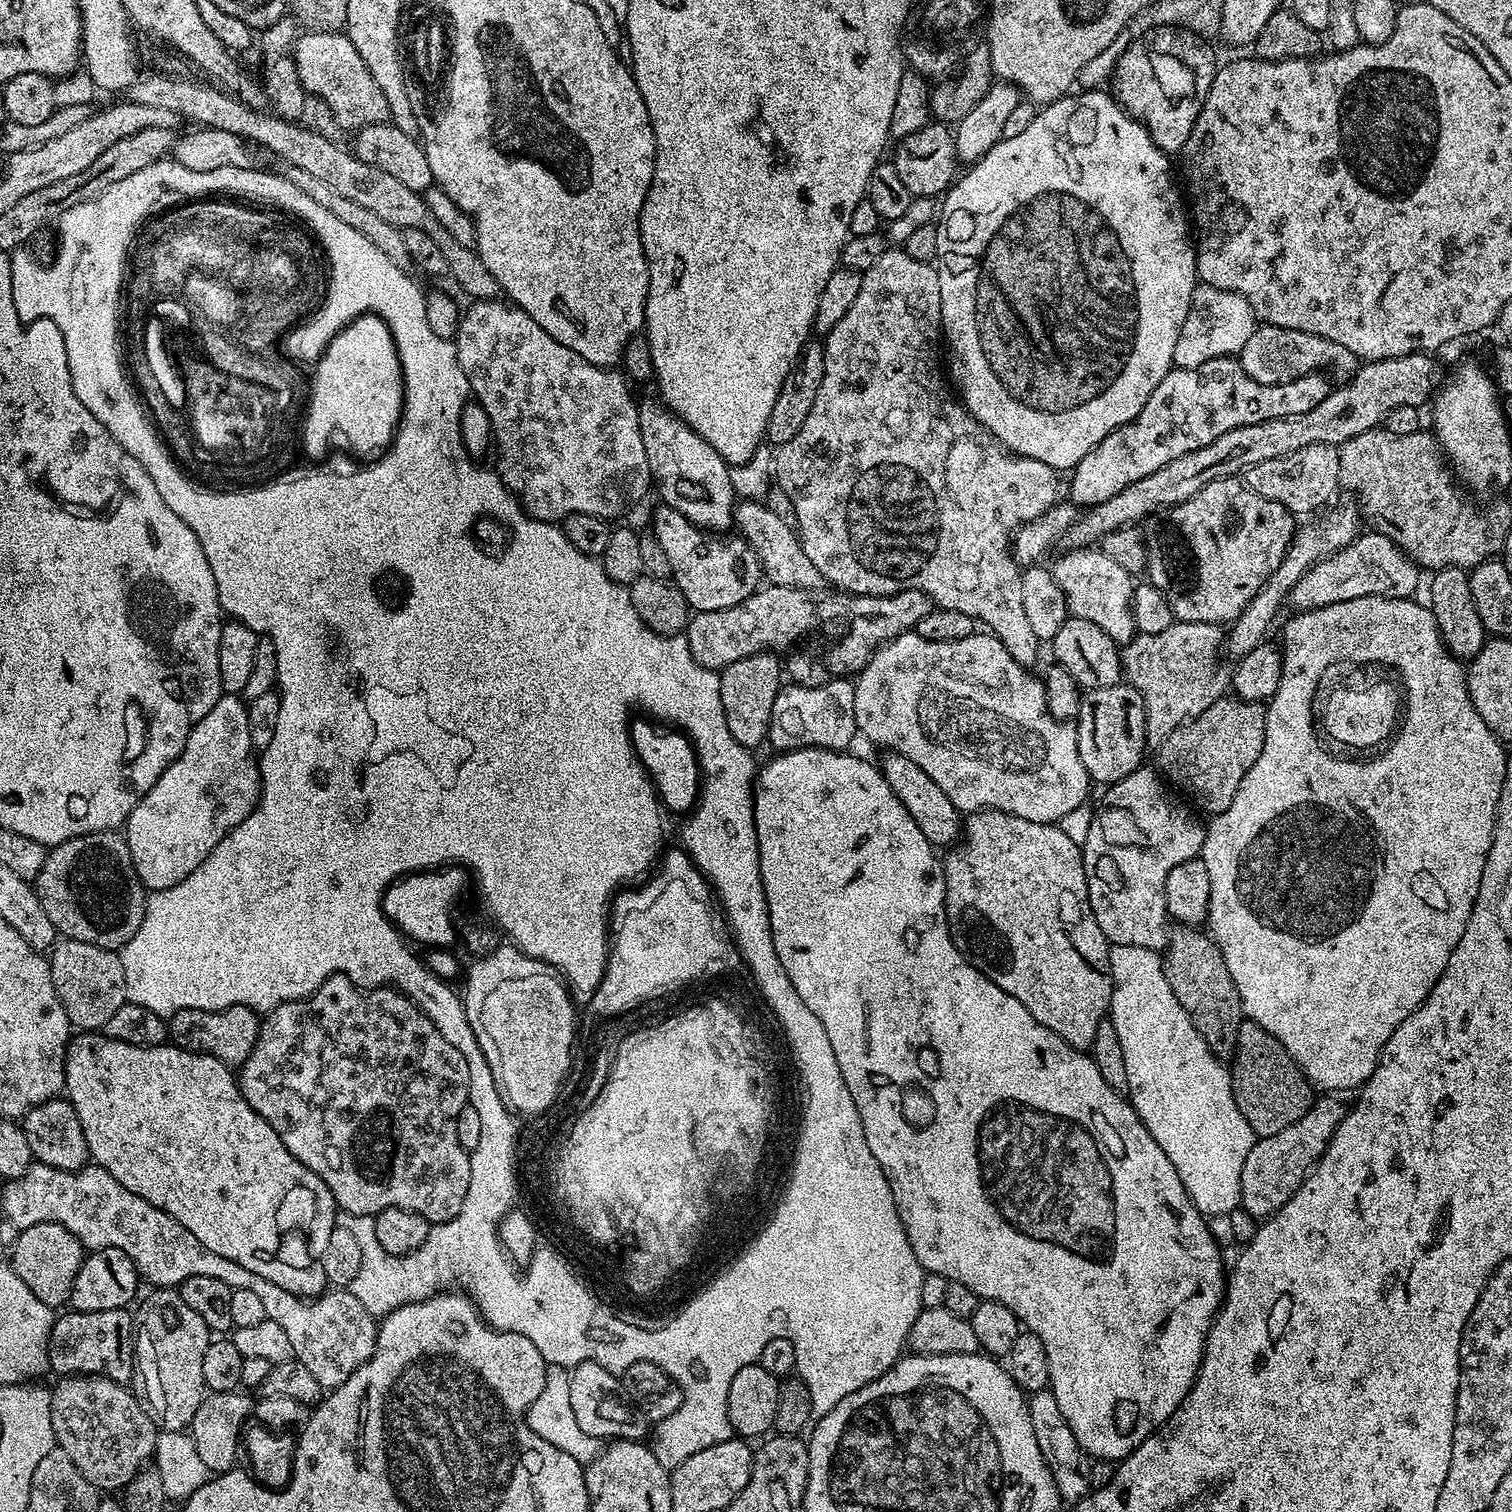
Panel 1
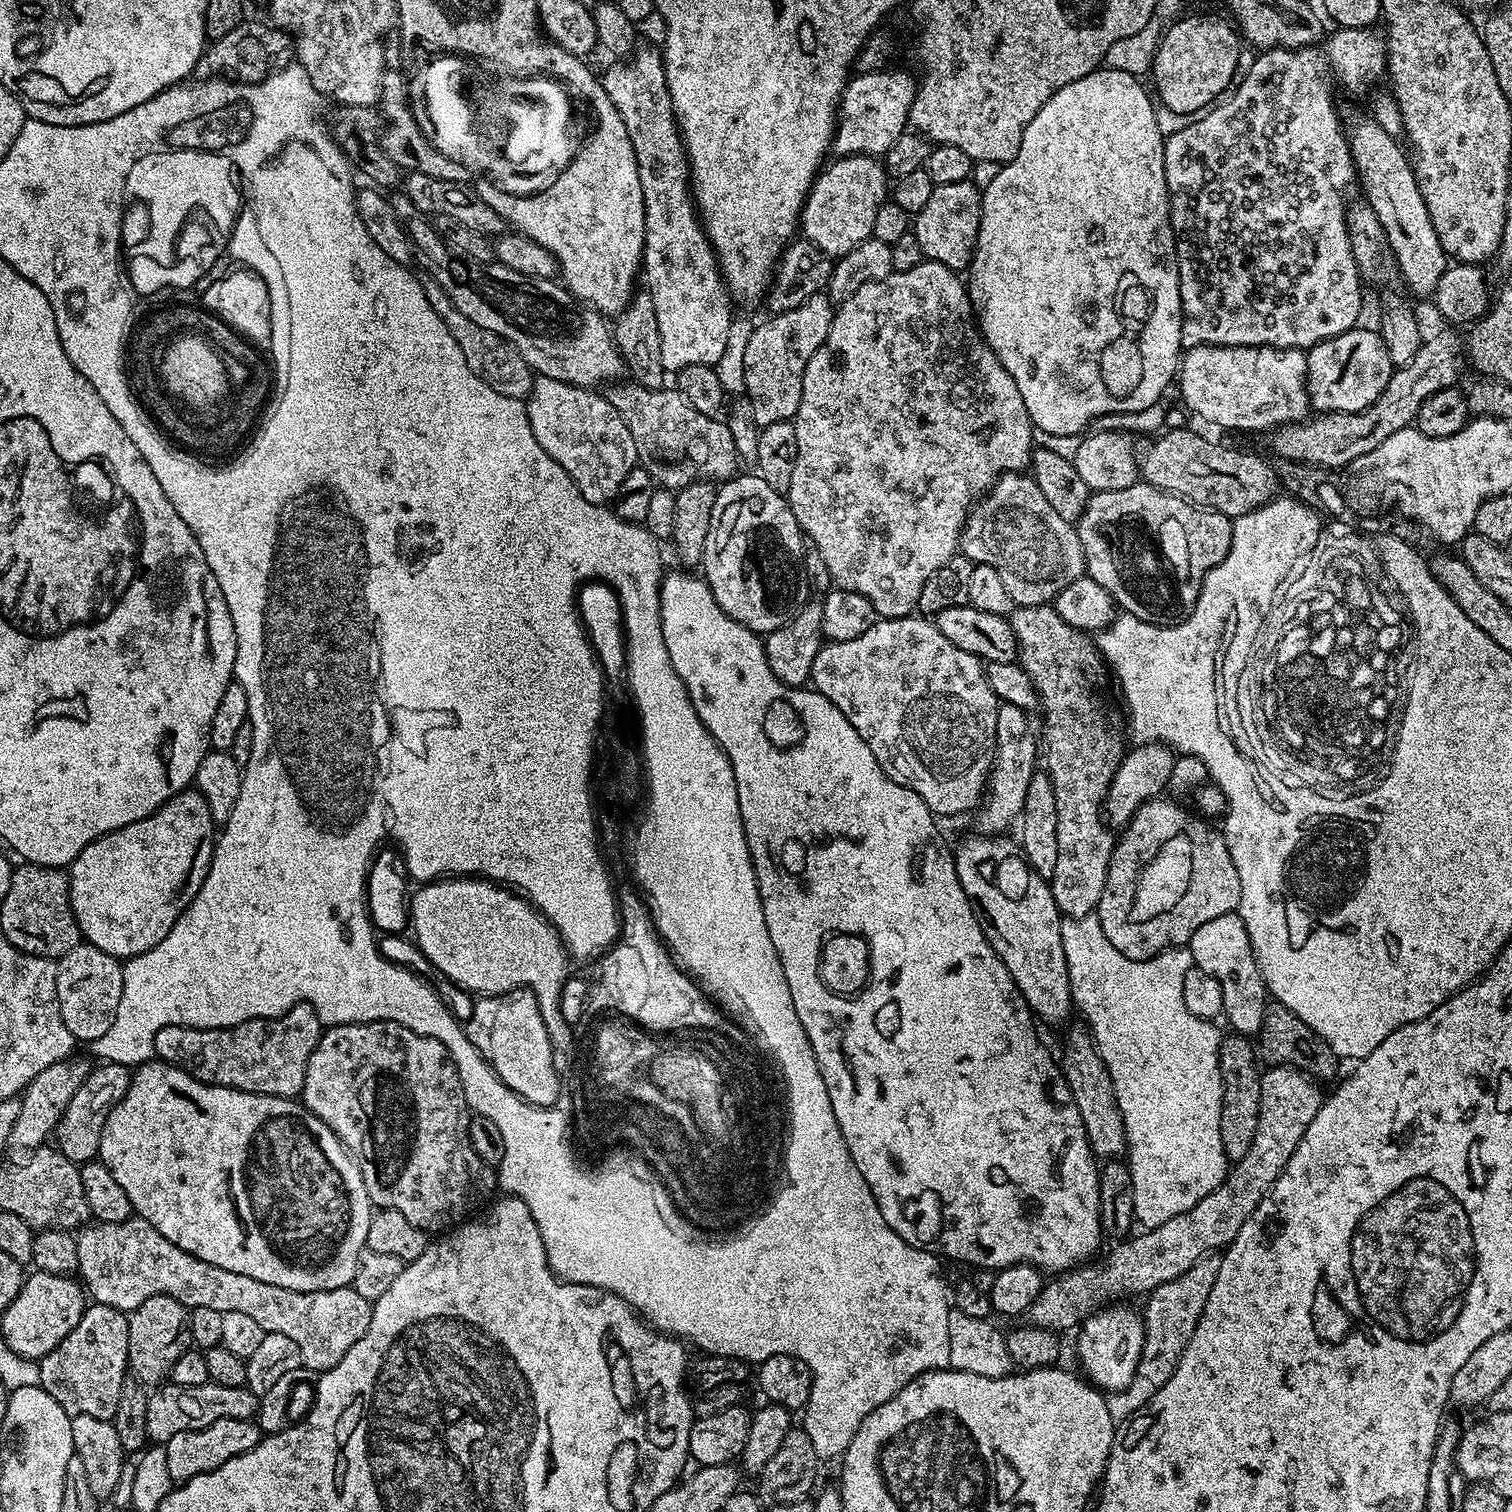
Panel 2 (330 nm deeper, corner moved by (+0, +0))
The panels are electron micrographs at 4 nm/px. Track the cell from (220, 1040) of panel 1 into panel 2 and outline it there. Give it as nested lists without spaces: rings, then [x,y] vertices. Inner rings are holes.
[[[296,1004],[285,1016],[270,1020],[247,1020],[233,1028],[183,1028],[182,1026],[166,1026],[158,1030],[154,1038],[154,1050],[159,1059],[167,1064],[186,1070],[198,1082],[206,1082],[223,1088],[233,1088],[239,1092],[249,1092],[259,1096],[277,1096],[287,1100],[299,1097],[304,1091],[306,1066],[310,1062],[310,1054],[314,1054],[314,1046],[318,1046],[322,1025],[314,1006]]]

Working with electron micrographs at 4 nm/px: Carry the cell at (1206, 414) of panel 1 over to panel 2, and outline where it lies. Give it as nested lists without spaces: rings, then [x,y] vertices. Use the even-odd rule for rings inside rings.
[[[1357,326],[1307,349],[1308,401],[1317,413],[1361,412],[1386,390],[1394,365],[1379,331]]]

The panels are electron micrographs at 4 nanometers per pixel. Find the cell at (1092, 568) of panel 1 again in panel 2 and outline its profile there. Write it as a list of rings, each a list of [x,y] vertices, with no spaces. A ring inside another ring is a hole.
[[[1005,472],[969,511],[960,531],[959,551],[973,565],[994,566],[1010,590],[1013,605],[1029,608],[1052,604],[1070,582],[1085,575],[1080,533],[1046,502],[1036,481],[1024,472]]]

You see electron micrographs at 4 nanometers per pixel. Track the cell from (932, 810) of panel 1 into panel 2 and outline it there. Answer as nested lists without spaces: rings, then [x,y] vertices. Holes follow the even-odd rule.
[[[975,834],[968,836],[960,845],[955,845],[954,855],[958,882],[966,890],[974,914],[982,926],[982,934],[990,946],[1002,958],[1010,978],[1018,986],[1019,999],[1028,1004],[1033,1017],[1048,1024],[1060,1024],[1068,1015],[1073,1015],[1072,991],[1066,966],[1066,950],[1062,950],[1061,914],[1052,897],[1051,883],[1037,874],[1024,859],[1017,841],[1007,840],[1004,834]]]

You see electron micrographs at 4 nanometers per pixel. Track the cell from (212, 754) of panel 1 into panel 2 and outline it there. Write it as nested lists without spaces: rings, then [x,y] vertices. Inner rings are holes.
[[[185,790],[170,797],[154,815],[91,840],[66,872],[70,906],[81,937],[98,950],[117,958],[140,956],[158,946],[158,942],[170,934],[174,922],[178,922],[194,894],[198,894],[217,839],[218,824],[210,814],[210,806],[206,806],[206,798],[195,790]]]

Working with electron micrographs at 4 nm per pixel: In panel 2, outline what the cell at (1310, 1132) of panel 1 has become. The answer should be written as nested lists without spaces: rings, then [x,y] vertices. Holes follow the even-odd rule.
[[[1206,1255],[1198,1262],[1194,1262],[1194,1266],[1186,1270],[1186,1274],[1170,1278],[1170,1282],[1162,1282],[1162,1286],[1147,1293],[1148,1305],[1142,1308],[1144,1341],[1138,1369],[1141,1381],[1149,1380],[1152,1386],[1159,1386],[1168,1381],[1170,1374],[1174,1374],[1182,1358],[1182,1350],[1186,1350],[1186,1342],[1190,1342],[1194,1326],[1198,1326],[1198,1318],[1202,1318],[1202,1310],[1206,1310],[1206,1298],[1210,1298],[1214,1278],[1218,1278],[1219,1265],[1219,1255]]]

